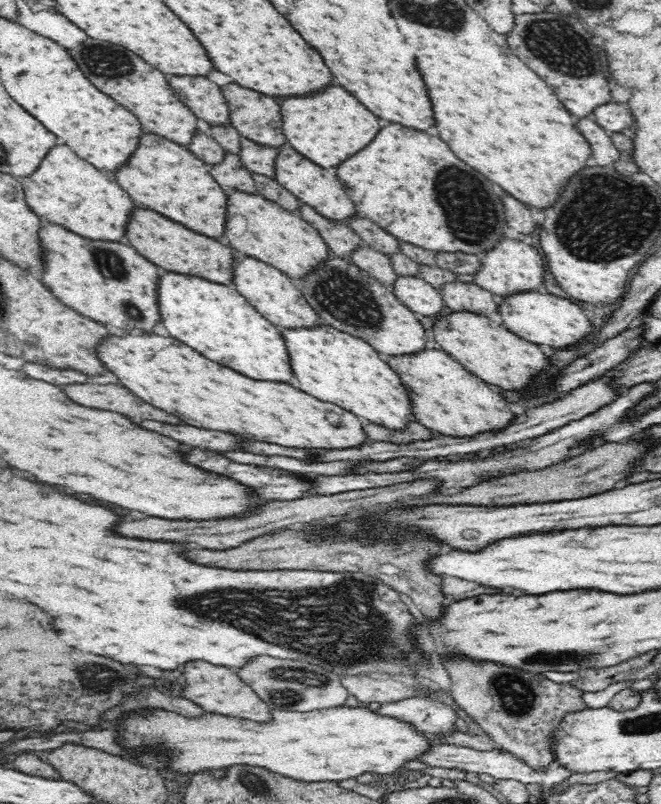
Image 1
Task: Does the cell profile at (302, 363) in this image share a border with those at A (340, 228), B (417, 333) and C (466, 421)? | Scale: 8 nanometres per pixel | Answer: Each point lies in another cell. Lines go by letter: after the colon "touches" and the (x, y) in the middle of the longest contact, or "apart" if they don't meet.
A: apart
B: touches (354, 336)
C: touches (401, 384)

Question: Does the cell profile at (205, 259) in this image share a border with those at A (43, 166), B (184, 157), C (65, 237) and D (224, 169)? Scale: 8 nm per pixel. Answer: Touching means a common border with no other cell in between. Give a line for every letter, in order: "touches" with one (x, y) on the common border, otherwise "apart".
A: touches (125, 223)
B: touches (175, 221)
C: touches (144, 256)
D: apart

